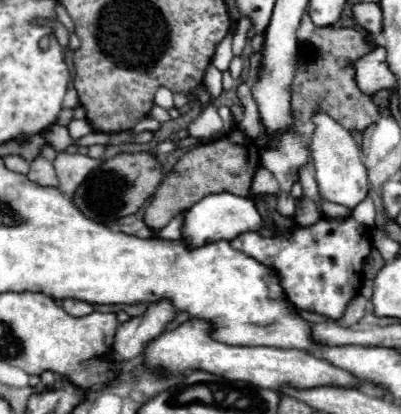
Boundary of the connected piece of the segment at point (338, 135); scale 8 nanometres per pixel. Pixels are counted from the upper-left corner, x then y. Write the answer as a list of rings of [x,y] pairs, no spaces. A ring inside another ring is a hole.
[[[315,114],[313,122],[315,122],[315,134],[313,134],[309,146],[311,146],[313,168],[315,168],[319,192],[329,202],[355,210],[355,206],[361,204],[369,194],[369,180],[367,180],[367,170],[363,166],[361,150],[355,144],[351,132],[345,130],[341,124],[337,124],[331,116]]]

